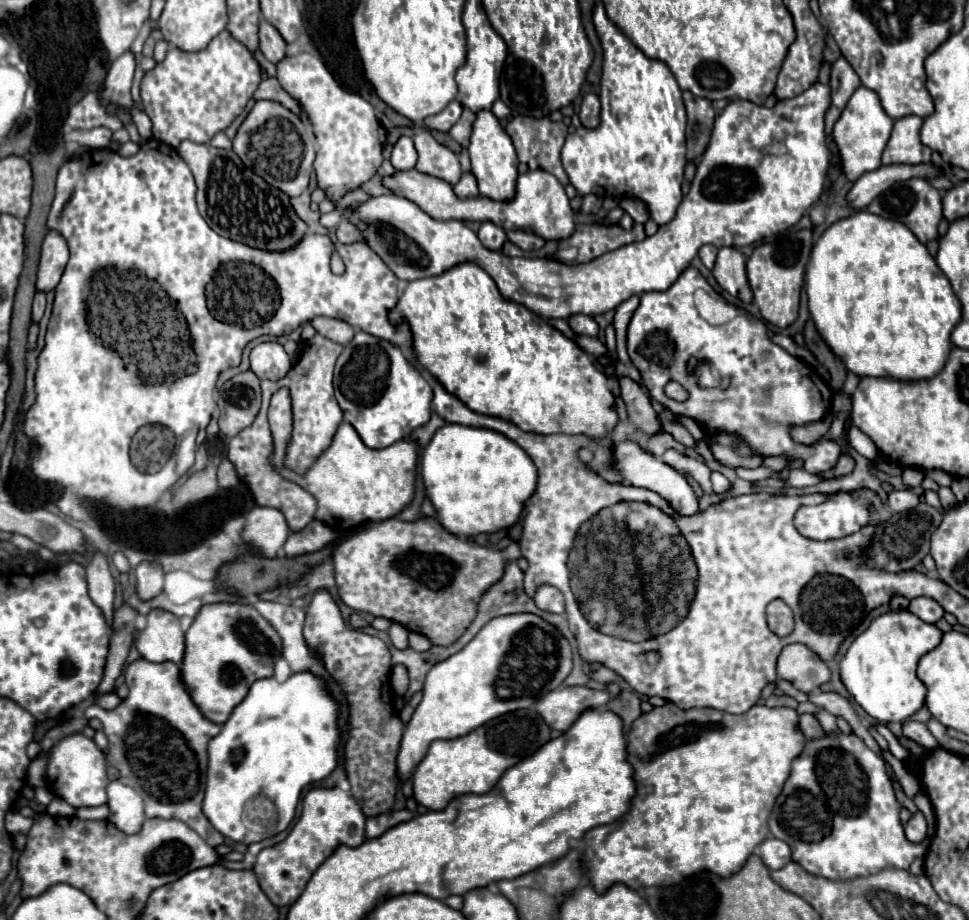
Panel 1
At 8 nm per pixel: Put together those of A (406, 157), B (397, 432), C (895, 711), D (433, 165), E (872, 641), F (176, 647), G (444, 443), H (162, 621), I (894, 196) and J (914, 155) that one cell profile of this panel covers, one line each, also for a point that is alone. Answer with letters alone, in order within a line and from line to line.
A
B
C E
D
F H
G
I
J

